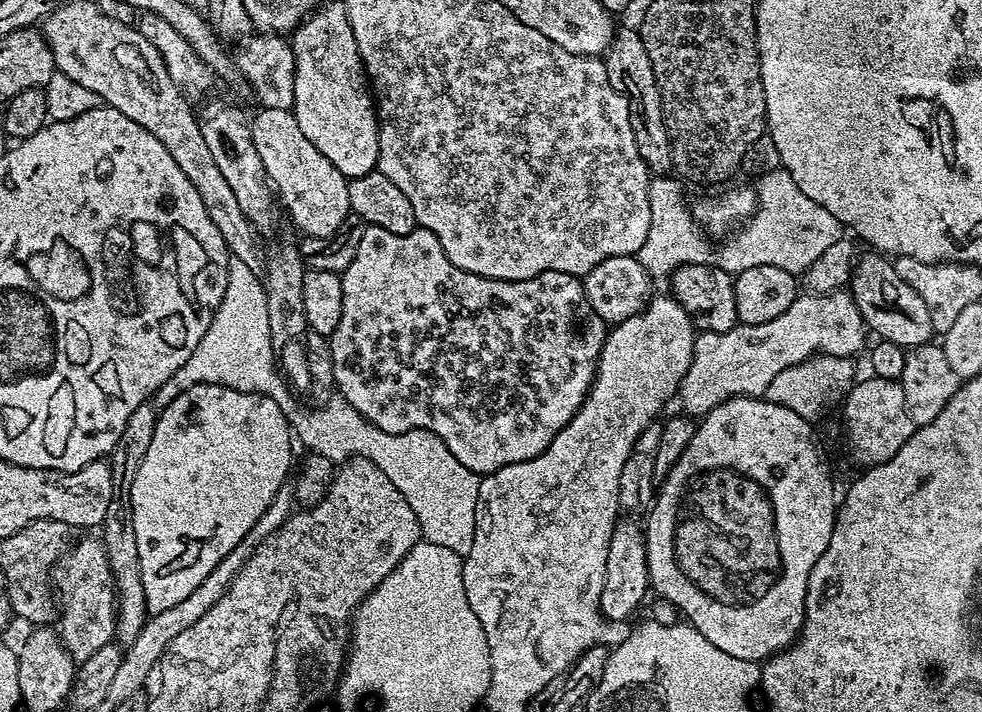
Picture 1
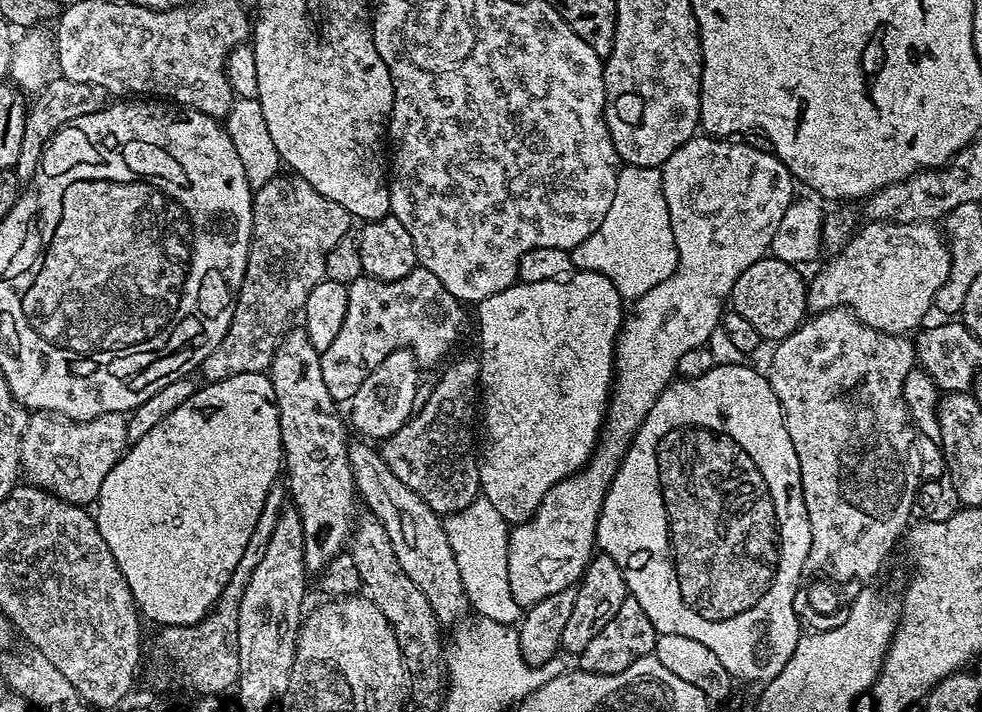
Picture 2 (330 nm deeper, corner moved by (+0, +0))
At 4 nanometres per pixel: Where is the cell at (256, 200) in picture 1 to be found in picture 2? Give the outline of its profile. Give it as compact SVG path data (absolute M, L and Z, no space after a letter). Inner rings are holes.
M293 327L280 339L266 373L272 379L278 406L280 446L284 450L282 464L286 476L288 472L286 488L290 493L290 504L301 516L305 566L312 574L323 572L339 552L345 551L358 512L354 474L347 458L350 432L345 417L340 417L336 409L339 408L337 401L332 399L330 390L326 390L320 354L310 346L310 338L303 327Z

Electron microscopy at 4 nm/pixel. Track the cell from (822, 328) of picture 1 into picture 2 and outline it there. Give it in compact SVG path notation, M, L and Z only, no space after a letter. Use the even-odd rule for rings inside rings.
M871 222L863 225L865 228L855 233L845 248L840 249L831 257L832 261L817 274L808 284L808 307L813 313L825 312L828 308L847 308L856 313L857 318L866 326L870 326L879 332L885 332L887 336L902 336L917 331L929 319L928 311L933 311L936 303L938 290L942 290L942 282L950 274L950 250L945 233L935 223L925 222L922 224L874 224Z

